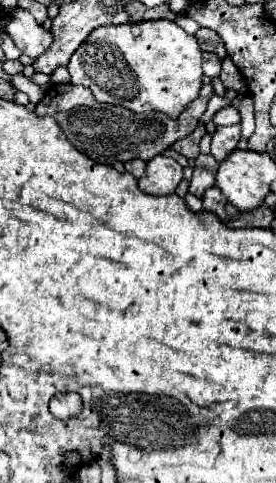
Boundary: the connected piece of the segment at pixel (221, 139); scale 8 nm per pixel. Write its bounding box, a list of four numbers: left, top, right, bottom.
[212,125,240,161]

